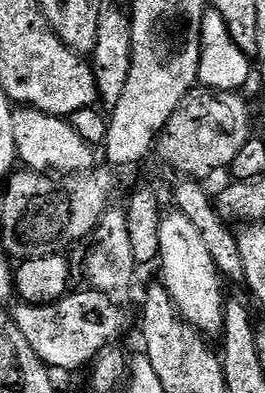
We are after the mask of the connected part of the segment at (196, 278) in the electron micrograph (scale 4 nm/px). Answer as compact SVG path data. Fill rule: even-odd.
M179 211L171 212L165 212L160 218L159 280L168 288L181 317L189 321L198 332L205 335L223 334L226 296L224 297L224 289L220 286L221 275L216 269L214 259L210 259L202 235L198 235L194 223L190 223L190 219L186 219L186 215Z

